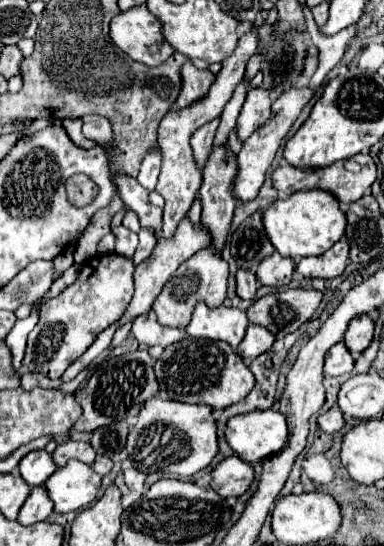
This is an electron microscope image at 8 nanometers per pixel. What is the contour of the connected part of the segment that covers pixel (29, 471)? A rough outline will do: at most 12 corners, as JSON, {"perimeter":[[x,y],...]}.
{"perimeter":[[47,450],[19,462],[23,480],[35,488],[57,470]]}

